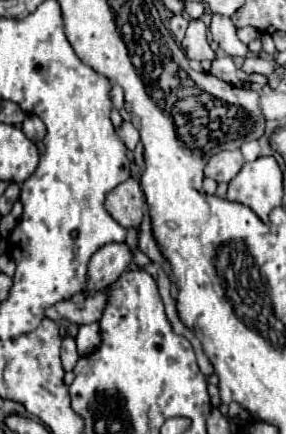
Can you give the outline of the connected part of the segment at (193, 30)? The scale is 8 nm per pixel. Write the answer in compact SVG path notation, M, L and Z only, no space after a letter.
M193 19L189 23L185 39L181 41L181 47L189 59L197 59L197 61L203 61L203 59L213 61L215 59L215 51L209 47L209 43L205 39L205 31L207 31L207 27L203 25L201 19Z

